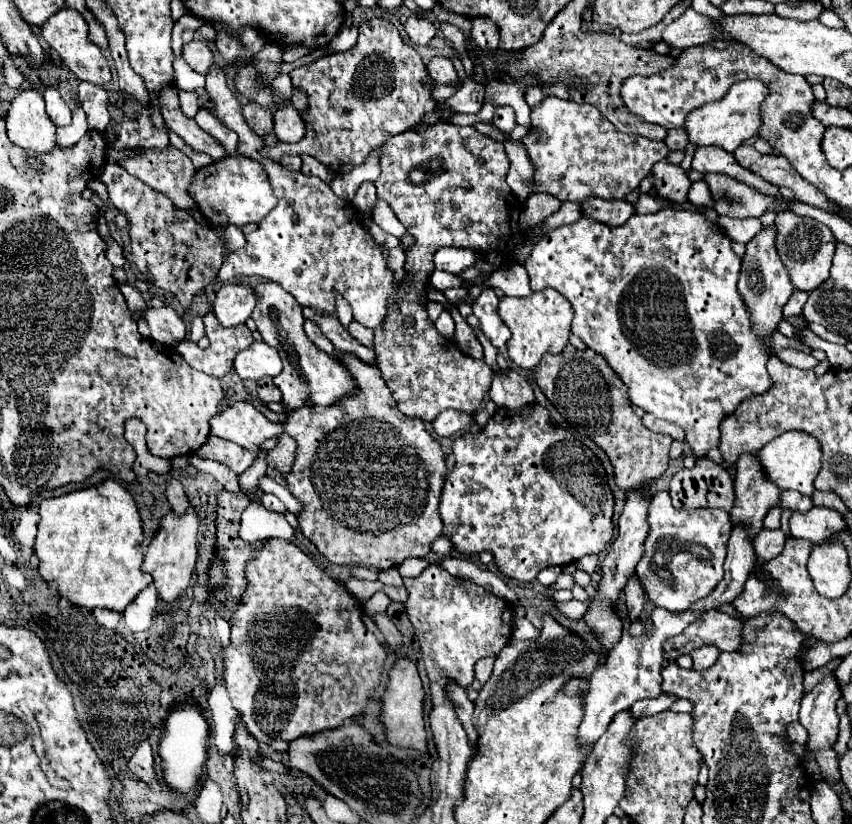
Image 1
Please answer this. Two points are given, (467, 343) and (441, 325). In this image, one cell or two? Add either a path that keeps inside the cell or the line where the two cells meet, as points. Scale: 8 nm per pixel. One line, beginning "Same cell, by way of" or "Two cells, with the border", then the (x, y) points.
Two cells, with the border (445, 310), (448, 310), (452, 314), (452, 317), (455, 321), (455, 335), (453, 340)

